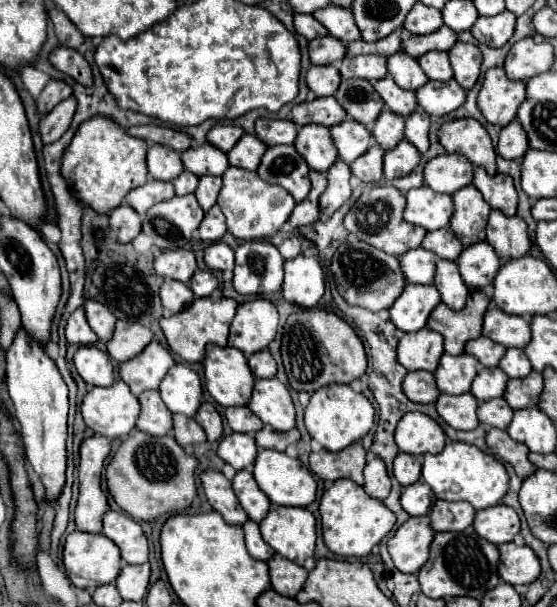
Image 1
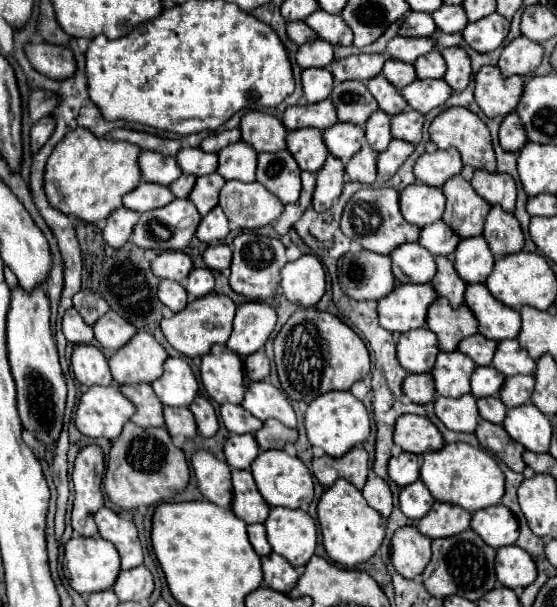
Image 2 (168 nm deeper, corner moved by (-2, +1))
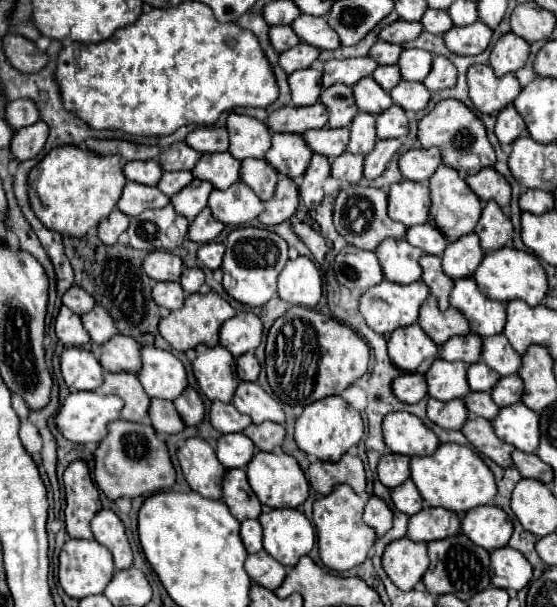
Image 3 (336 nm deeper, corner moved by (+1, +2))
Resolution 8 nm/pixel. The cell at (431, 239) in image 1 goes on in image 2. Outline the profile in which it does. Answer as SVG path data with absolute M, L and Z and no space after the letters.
M434 222L430 226L424 226L418 238L418 244L424 246L426 250L430 250L432 254L442 254L442 256L450 256L456 250L456 244L460 242L460 238L452 232L452 228L448 228L448 224Z

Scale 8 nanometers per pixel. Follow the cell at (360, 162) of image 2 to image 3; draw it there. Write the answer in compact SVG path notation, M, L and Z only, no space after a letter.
M345 151L335 161L331 161L331 177L355 185L363 177L363 161L365 161L363 155L355 155L355 153Z

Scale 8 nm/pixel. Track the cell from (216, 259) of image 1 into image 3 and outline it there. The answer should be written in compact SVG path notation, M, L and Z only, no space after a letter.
M205 243L197 251L197 259L201 261L201 265L209 269L219 269L223 263L223 255L225 255L223 243Z

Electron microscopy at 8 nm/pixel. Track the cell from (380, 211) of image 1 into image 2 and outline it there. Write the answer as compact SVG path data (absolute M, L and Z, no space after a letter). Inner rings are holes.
M362 188L352 194L348 204L342 212L342 232L360 242L366 250L376 254L390 254L392 248L404 244L404 242L416 242L420 228L414 224L408 224L398 208L398 192L394 188ZM376 190L376 192L370 192Z

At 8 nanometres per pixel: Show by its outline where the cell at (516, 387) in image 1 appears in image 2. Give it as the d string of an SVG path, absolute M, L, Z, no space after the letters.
M510 376L500 388L500 400L506 408L514 408L526 404L534 390L534 376Z

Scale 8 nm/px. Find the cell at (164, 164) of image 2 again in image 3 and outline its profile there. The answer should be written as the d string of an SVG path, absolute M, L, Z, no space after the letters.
M129 161L125 163L123 171L129 181L137 181L143 185L157 185L163 177L163 169L157 161Z

